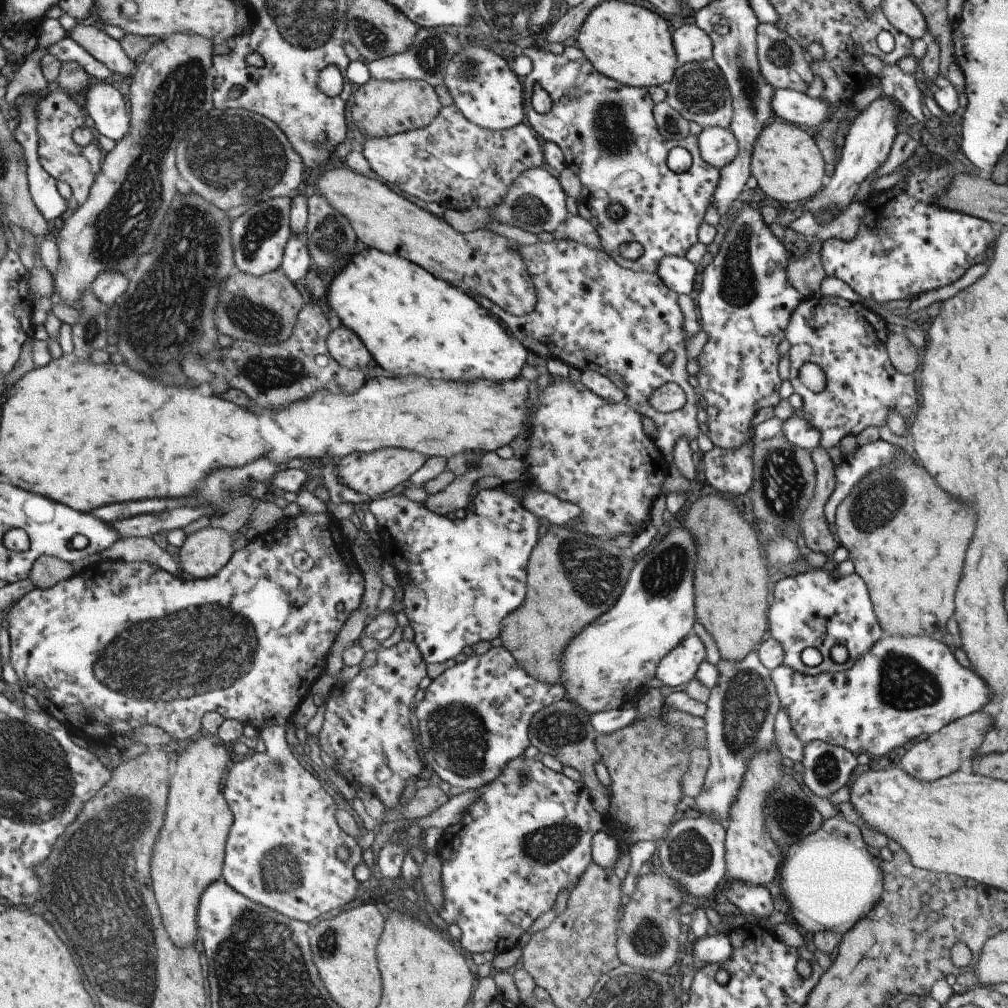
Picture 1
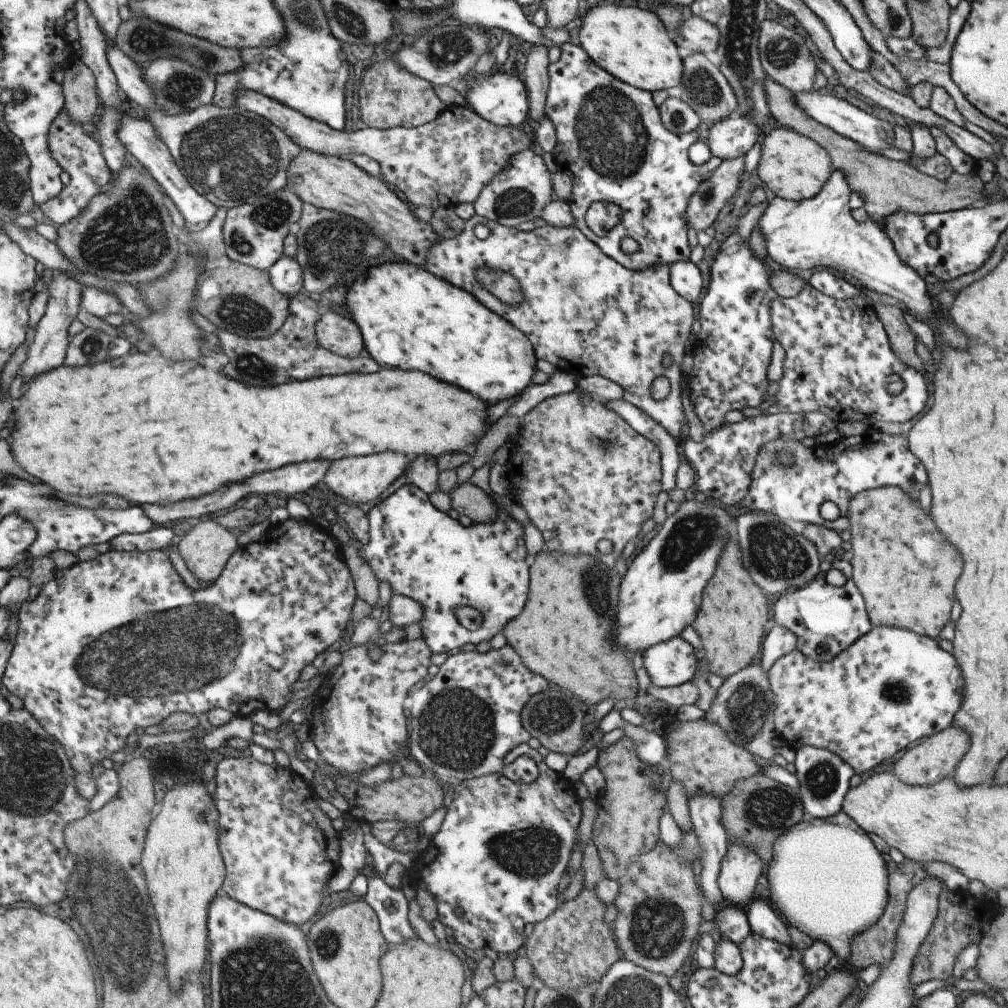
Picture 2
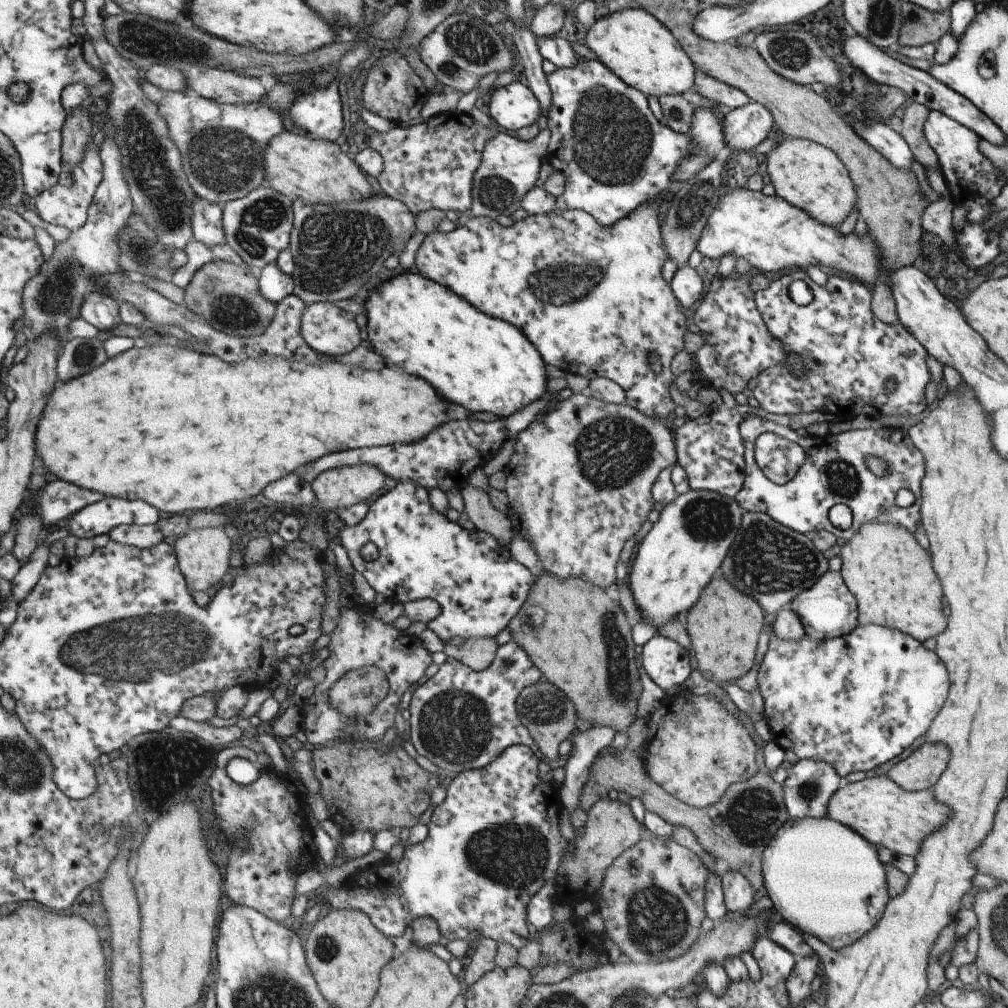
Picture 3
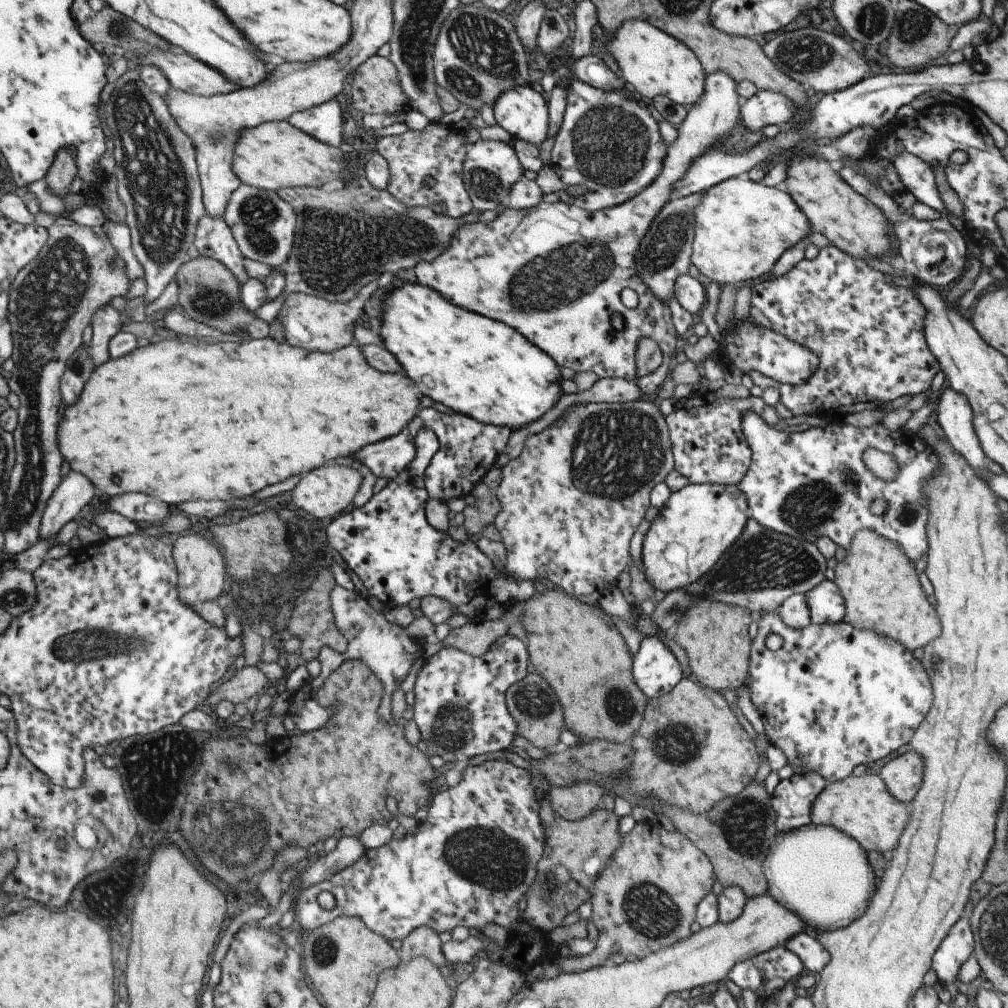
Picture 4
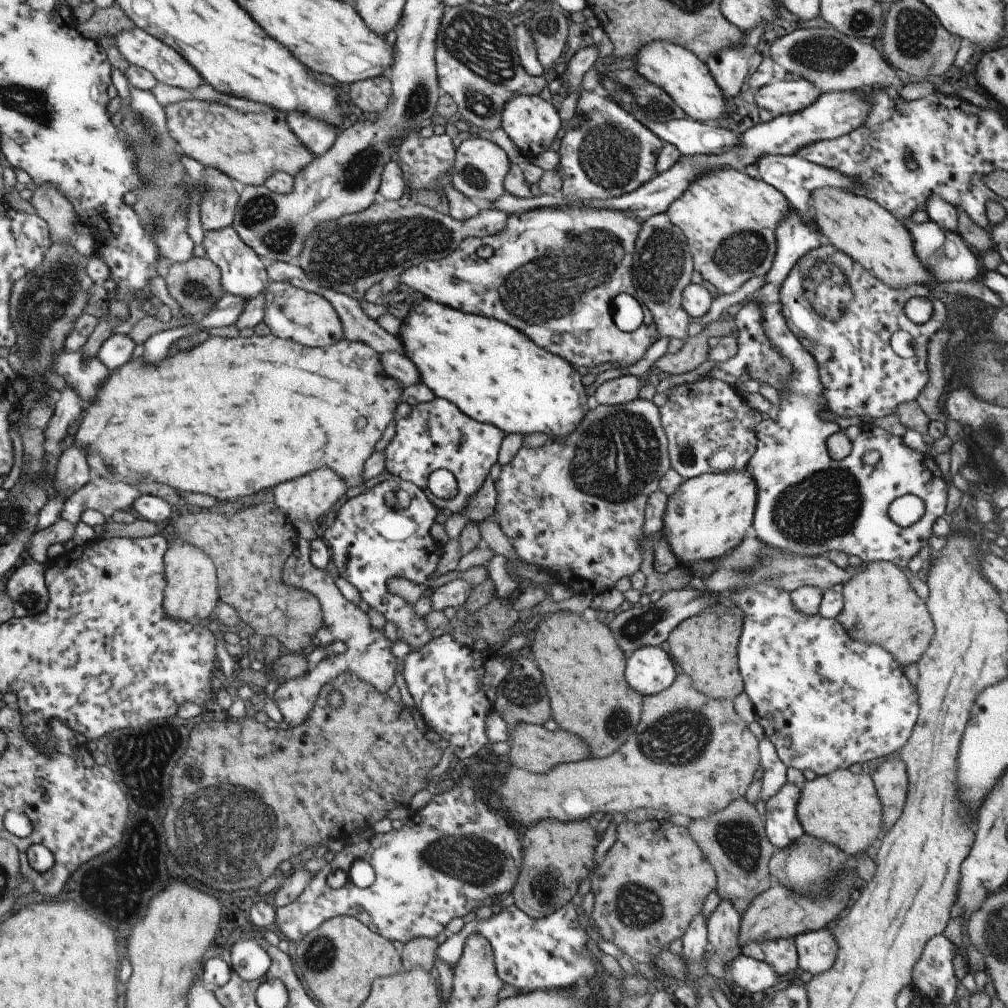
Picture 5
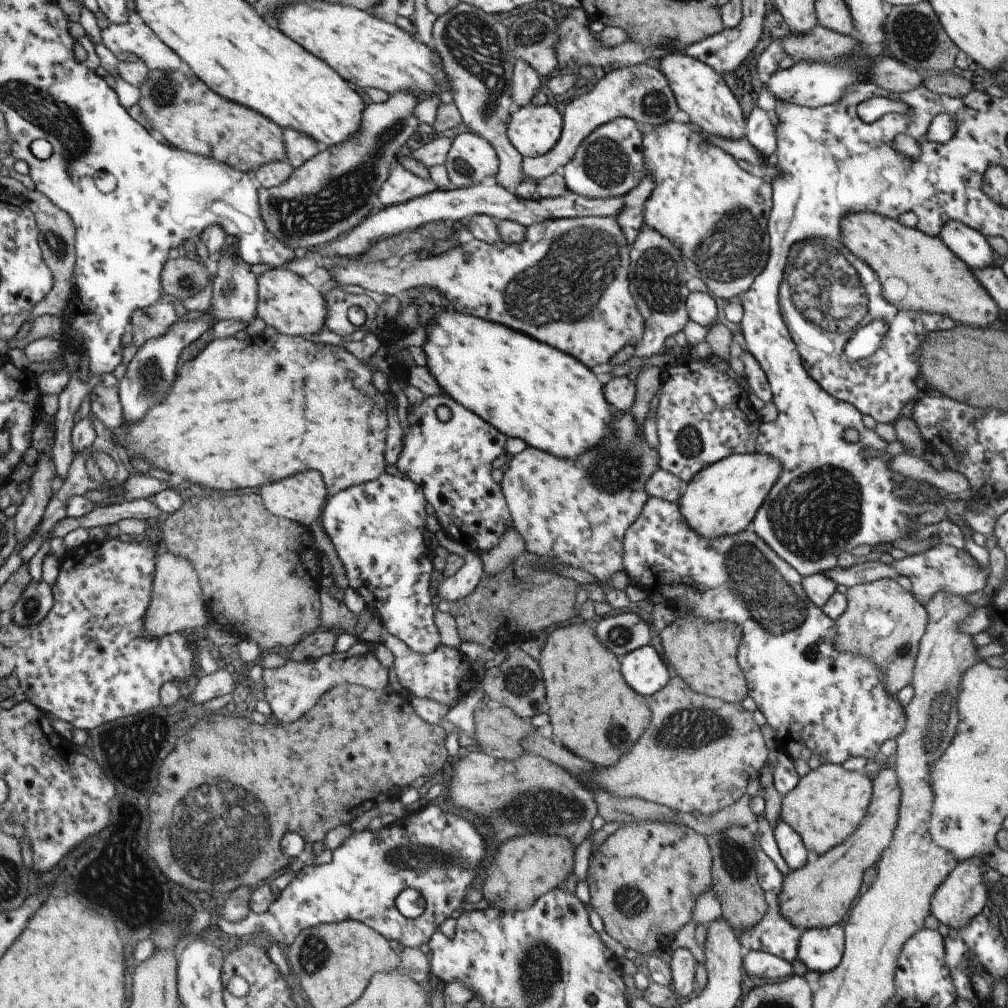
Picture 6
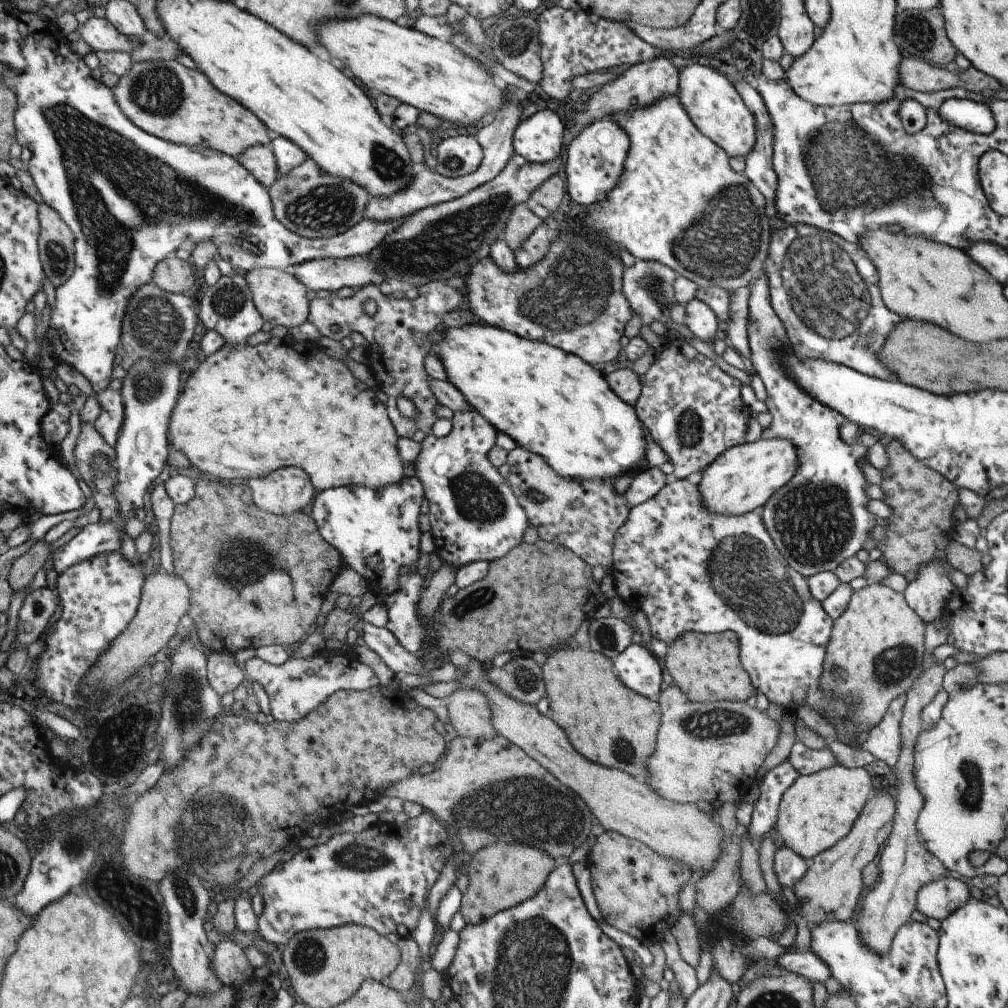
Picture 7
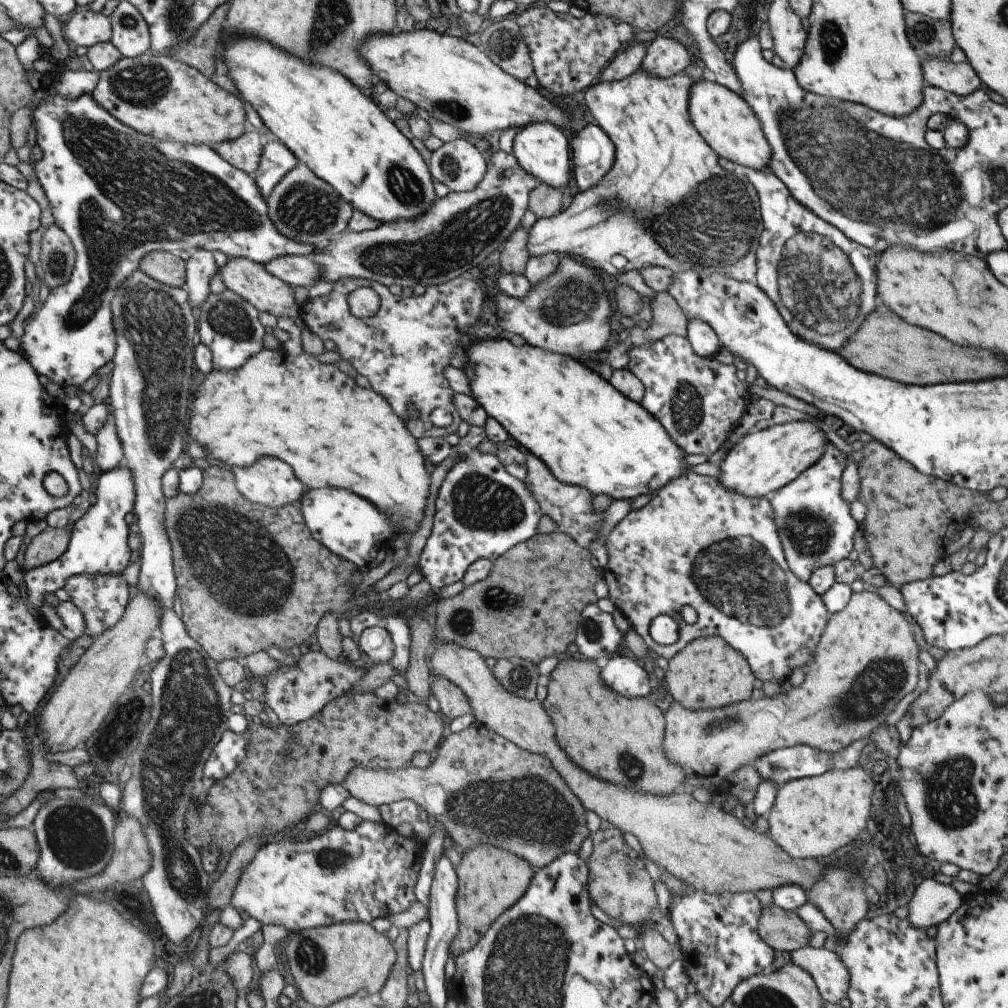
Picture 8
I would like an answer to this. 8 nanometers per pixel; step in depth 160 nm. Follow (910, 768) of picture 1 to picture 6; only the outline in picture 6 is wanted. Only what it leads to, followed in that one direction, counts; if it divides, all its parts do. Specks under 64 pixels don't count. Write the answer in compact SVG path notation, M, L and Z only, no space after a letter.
M892 767L880 768L872 780L872 795L865 816L853 834L841 844L819 855L815 862L806 861L801 868L789 870L782 878L776 901L779 914L789 924L802 931L839 925L849 912L851 902L859 894L863 870L875 864L875 860L891 840L899 803L900 790L895 771Z

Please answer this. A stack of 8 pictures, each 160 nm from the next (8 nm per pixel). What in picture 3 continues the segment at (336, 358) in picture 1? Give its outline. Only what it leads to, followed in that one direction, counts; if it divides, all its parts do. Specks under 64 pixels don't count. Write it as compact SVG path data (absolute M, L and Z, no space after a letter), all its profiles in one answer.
M322 302L307 305L300 316L300 335L319 354L339 357L359 346L354 314Z

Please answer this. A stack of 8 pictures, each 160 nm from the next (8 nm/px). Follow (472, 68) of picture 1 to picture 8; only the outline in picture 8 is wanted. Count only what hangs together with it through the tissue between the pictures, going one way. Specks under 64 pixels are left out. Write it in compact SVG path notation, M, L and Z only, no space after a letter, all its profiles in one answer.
M530 122L516 132L512 140L512 155L518 165L532 174L541 184L561 188L567 183L570 164L570 146L566 132L550 122Z

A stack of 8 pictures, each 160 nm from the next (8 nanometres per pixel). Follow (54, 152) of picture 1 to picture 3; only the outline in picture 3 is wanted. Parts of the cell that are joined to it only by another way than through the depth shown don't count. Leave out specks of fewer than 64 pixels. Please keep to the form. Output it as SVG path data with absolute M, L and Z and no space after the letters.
M91 138L84 146L84 156L79 164L73 166L70 170L72 183L70 186L55 185L47 189L40 195L35 196L31 201L31 206L39 214L40 218L46 224L64 226L72 233L77 230L86 219L87 207L93 201L93 193L102 177L102 162L100 161L98 146L93 143Z

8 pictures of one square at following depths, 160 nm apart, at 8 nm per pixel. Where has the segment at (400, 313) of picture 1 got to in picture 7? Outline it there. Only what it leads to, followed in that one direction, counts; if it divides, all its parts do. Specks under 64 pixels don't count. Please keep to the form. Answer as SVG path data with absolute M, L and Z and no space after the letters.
M474 322L473 324L464 324L459 327L450 327L442 333L441 341L434 344L435 354L443 365L446 380L449 381L462 395L465 402L471 409L477 411L494 429L507 434L509 438L514 439L517 447L538 454L544 458L544 461L559 475L565 478L584 478L606 481L613 480L620 474L627 471L637 472L636 464L645 459L645 440L643 438L643 425L637 418L636 412L632 406L624 403L608 387L605 377L599 371L593 369L590 364L583 362L581 358L571 353L563 352L554 346L549 346L544 342L532 341L521 338L512 332L484 324L483 322Z

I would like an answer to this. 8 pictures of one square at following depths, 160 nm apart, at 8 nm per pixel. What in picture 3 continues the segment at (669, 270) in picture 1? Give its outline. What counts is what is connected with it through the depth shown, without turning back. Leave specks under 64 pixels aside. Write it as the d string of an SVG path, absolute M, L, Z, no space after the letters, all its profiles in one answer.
M687 264L676 268L671 281L668 283L673 296L683 305L683 308L689 310L690 306L696 305L703 286L701 278L697 275L694 268Z

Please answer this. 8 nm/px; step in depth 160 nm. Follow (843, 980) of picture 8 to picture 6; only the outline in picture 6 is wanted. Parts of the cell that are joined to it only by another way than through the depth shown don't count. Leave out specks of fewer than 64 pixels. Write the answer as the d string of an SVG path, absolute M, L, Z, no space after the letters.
M748 951L742 956L742 966L748 976L763 980L785 979L795 974L793 966L787 961L761 951Z

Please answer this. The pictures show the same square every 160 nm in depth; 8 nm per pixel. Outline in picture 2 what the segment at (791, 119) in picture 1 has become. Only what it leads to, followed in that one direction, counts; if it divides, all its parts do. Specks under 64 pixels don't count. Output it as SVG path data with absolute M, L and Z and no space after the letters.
M817 91L793 93L795 104L801 106L809 118L815 122L827 126L830 130L845 136L853 142L861 144L866 150L874 152L883 152L883 150L893 149L894 132L893 127L883 120L879 120L869 115L855 106L851 106L841 98L835 98L832 95L818 94Z

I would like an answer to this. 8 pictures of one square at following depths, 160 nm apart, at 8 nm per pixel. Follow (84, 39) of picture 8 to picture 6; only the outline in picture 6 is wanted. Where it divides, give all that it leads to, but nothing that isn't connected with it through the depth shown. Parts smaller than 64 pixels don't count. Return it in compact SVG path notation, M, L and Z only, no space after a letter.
M111 23L101 30L100 37L113 55L133 52L149 71L177 71L181 66L181 59L145 23Z

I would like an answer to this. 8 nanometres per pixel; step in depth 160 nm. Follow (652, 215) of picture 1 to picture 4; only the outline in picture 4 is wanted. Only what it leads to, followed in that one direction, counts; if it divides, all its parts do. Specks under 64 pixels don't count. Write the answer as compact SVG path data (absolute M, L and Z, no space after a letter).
M579 79L566 86L566 103L559 130L549 152L551 170L563 186L583 186L585 192L571 196L564 191L545 193L545 203L571 203L587 212L624 203L660 175L667 146L647 107L625 90L598 89Z

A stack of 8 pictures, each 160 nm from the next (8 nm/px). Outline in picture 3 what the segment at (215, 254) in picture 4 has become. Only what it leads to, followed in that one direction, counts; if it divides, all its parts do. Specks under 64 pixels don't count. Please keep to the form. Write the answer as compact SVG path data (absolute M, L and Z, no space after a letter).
M195 195L190 204L189 222L193 240L202 245L224 244L222 208L217 203Z

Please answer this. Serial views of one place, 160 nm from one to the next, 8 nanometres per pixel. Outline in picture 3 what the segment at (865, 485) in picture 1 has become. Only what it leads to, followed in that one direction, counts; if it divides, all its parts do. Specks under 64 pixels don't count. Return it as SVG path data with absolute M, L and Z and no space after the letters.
M867 521L856 530L839 552L845 586L856 600L858 624L881 625L923 642L945 630L941 612L941 586L933 572L932 558L906 528L885 522Z

